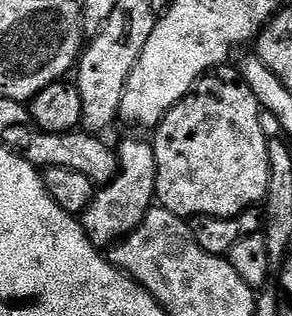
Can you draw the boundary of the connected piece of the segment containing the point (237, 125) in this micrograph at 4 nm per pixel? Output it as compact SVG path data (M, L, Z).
M202 77L193 86L188 95L182 97L173 108L165 114L164 119L157 124L155 134L151 139L153 152L155 153L155 165L157 166L157 197L156 202L166 207L171 213L188 217L191 215L214 215L215 217L231 217L240 211L246 211L248 207L256 207L264 200L269 184L269 140L263 133L263 125L259 125L259 113L263 109L261 102L251 93L249 86L244 81L232 83L229 79L213 79L214 77Z

